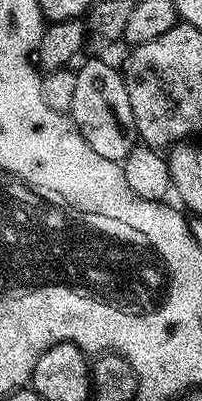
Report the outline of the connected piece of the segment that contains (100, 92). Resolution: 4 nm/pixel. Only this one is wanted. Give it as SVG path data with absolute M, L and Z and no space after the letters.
M90 58L82 67L77 67L76 89L68 113L80 136L84 136L92 149L99 156L104 156L104 160L121 164L128 152L132 152L138 138L138 129L132 116L132 104L128 101L128 88L117 65L109 66L98 58Z

